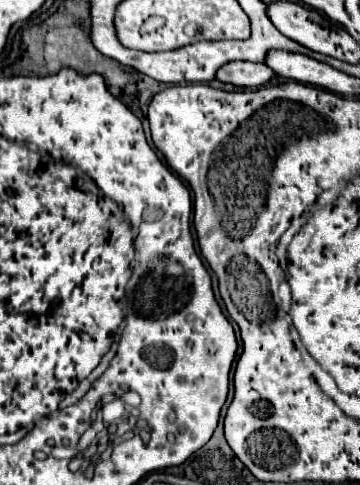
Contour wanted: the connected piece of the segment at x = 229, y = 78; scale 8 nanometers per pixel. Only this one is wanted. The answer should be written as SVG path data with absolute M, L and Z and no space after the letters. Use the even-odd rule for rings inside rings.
M232 62L224 64L216 78L220 82L228 82L240 88L258 88L268 84L274 78L274 70L266 68L266 64L254 64L254 62Z

